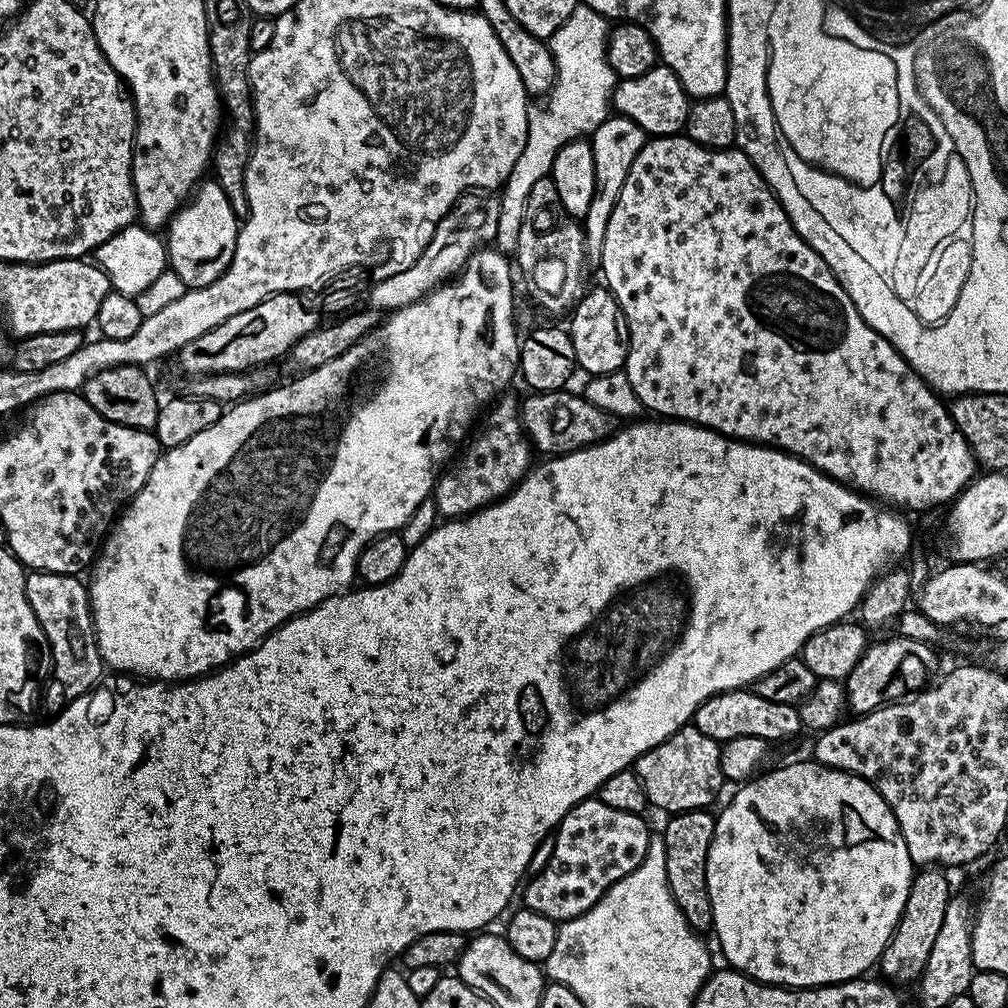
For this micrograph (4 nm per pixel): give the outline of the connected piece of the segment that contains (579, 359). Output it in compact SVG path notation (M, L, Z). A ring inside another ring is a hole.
M607 286L589 287L571 309L572 321L566 324L568 337L574 346L576 367L588 376L601 376L623 369L628 357L628 323L622 314L622 306Z

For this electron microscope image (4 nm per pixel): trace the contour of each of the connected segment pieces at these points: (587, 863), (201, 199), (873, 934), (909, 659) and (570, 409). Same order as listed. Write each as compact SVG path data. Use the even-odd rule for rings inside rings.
M598 798L582 800L573 806L554 829L550 862L546 862L543 870L523 885L523 907L538 914L546 914L546 918L557 922L573 920L575 916L581 916L586 910L590 910L606 894L606 890L614 886L614 882L626 878L626 874L630 874L630 870L634 870L642 862L650 839L650 831L648 832L648 824L644 818L639 812L613 810Z
M205 179L191 199L176 209L166 225L170 272L184 283L185 289L210 286L210 282L218 279L230 266L240 226L241 221L234 214L222 186L218 186L215 179Z
M811 758L796 760L793 764L784 764L773 772L766 772L741 783L732 801L718 812L706 858L706 886L710 890L712 907L711 931L716 932L720 952L728 959L725 960L727 967L735 968L743 976L749 976L760 984L775 984L786 988L823 988L826 984L842 984L845 980L863 977L867 973L864 971L879 961L885 946L890 942L912 885L914 865L906 850L896 816L870 782L849 772L822 766Z
M893 635L893 640L880 640L869 643L864 649L862 658L858 658L858 666L850 670L846 681L848 690L848 706L853 713L863 714L878 710L893 700L915 694L921 688L927 688L937 675L937 649L931 644L923 644L900 635ZM933 675L933 676L932 676ZM932 676L932 677L931 677Z
M569 390L559 392L532 392L520 404L520 423L531 447L552 456L562 456L605 440L614 431L614 418L606 410L598 410L583 395L576 396Z

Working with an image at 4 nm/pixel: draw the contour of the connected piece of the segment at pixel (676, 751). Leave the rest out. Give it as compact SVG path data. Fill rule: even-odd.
M689 722L683 728L670 734L658 746L646 750L636 759L634 771L649 805L661 808L667 814L693 812L696 808L707 809L716 796L720 784L725 783L720 765L721 741L706 738L695 723Z

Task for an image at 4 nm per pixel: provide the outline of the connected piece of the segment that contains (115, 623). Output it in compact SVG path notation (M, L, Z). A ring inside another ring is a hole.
M492 246L481 248L466 262L459 276L441 284L418 302L387 313L374 330L354 342L346 354L338 354L334 362L305 371L281 388L273 386L233 403L214 426L202 430L202 434L190 438L190 442L182 442L182 446L161 451L150 470L150 478L146 478L142 490L128 501L113 523L91 569L88 596L92 600L96 645L105 665L111 671L113 668L124 672L120 674L148 682L183 682L207 676L252 651L274 629L301 612L309 612L323 600L351 589L357 579L356 563L364 547L375 536L399 532L420 503L433 495L438 473L453 459L456 443L469 435L472 419L479 417L482 409L491 405L512 379L517 379L521 337L516 336L516 324L512 321L512 272L514 276L513 265L502 252Z

